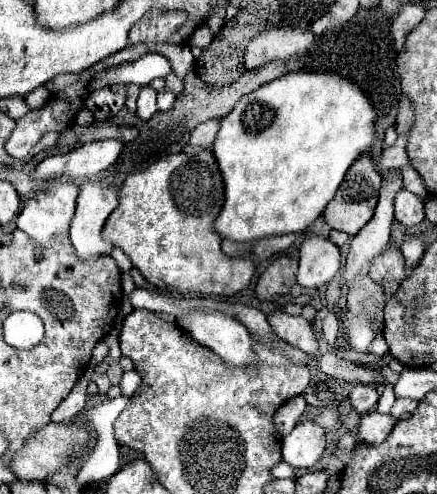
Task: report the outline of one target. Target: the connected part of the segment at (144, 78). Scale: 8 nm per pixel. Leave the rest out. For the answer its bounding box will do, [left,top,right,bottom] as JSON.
[91,54,171,90]

